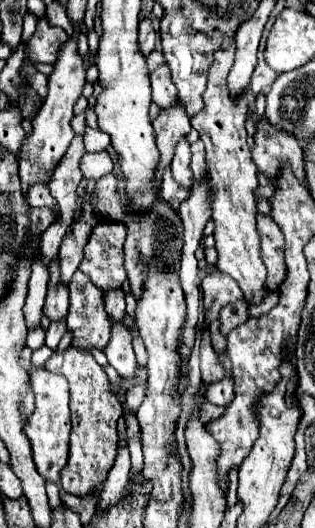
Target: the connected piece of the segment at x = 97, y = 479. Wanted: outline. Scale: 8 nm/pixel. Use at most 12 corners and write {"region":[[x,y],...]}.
{"region":[[79,348],[45,364],[71,386],[61,488],[95,490],[115,462],[121,402]]}

